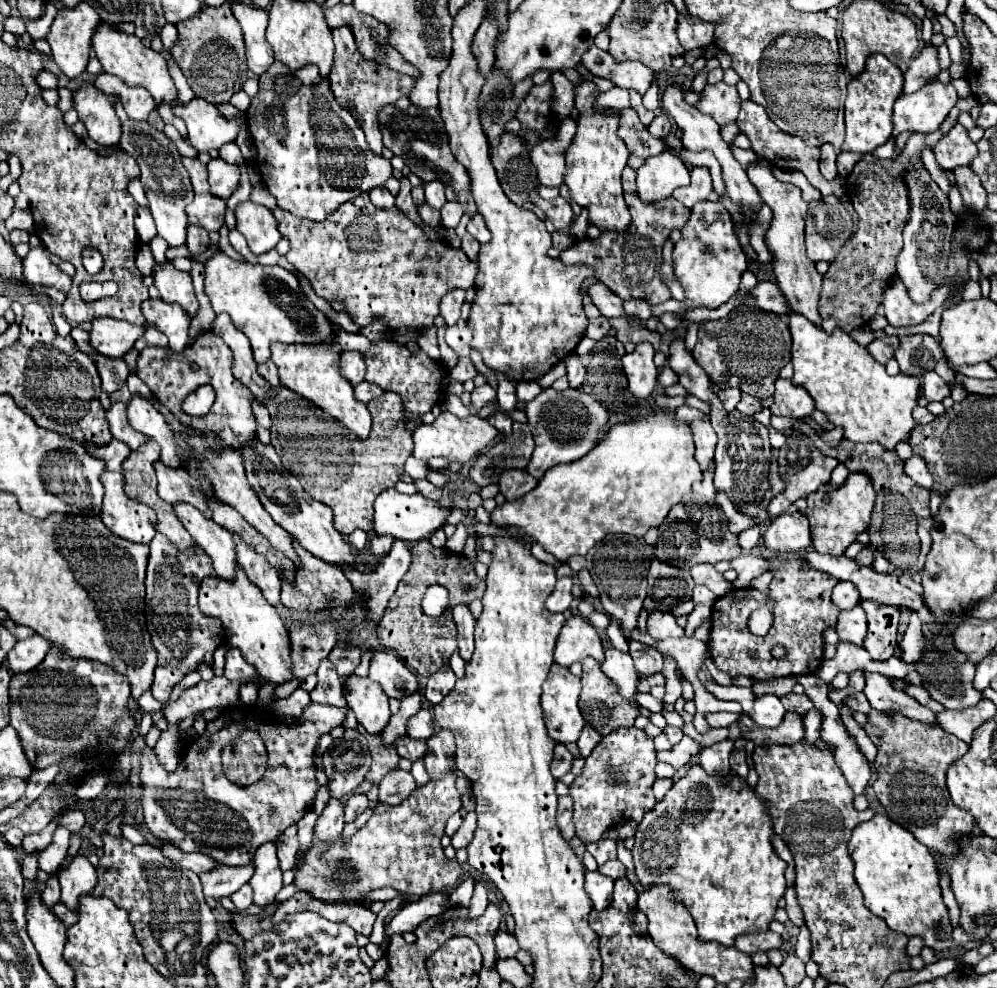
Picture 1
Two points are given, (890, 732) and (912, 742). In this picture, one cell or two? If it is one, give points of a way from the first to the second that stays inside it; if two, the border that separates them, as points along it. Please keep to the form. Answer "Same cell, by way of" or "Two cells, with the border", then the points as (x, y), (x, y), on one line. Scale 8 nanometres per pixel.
Same cell, by way of (899, 743)

